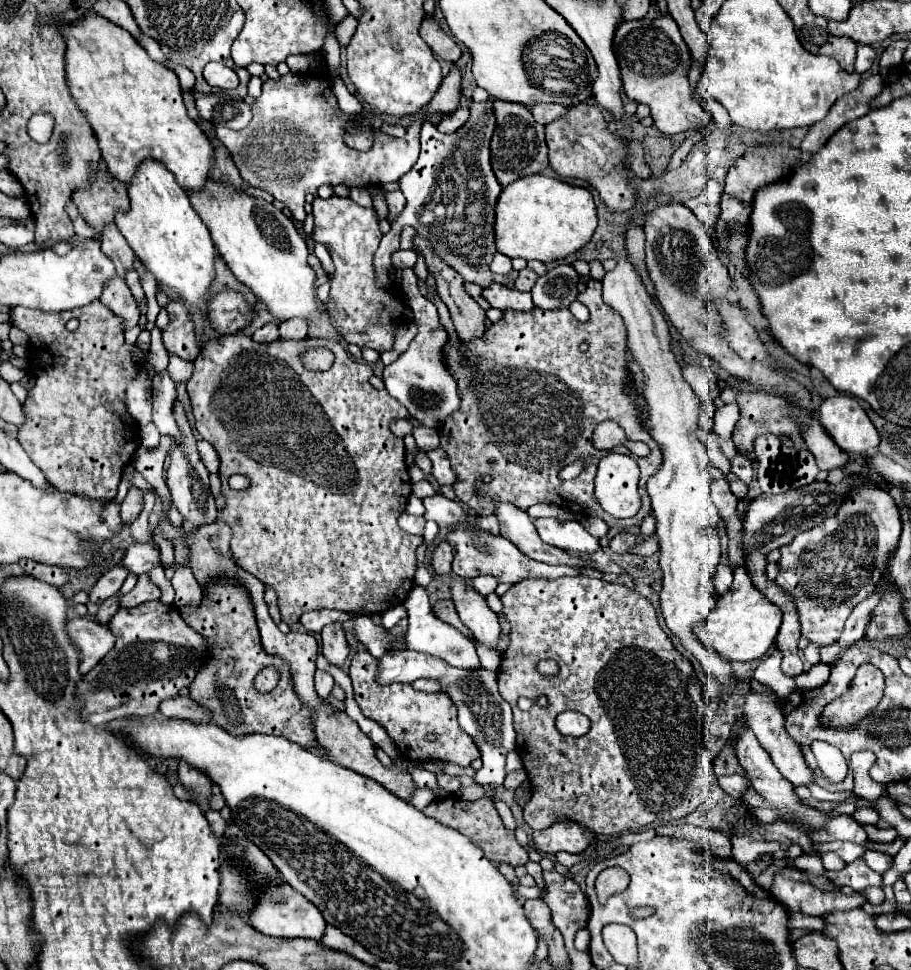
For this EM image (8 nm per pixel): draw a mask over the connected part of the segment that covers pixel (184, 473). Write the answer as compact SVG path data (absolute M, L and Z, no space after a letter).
M175 445L169 459L171 461L167 467L167 487L171 491L173 505L183 515L185 533L195 533L199 527L215 523L217 507L215 507L215 497L209 491L209 471L205 469L205 465L201 465L197 449L185 449L185 445Z

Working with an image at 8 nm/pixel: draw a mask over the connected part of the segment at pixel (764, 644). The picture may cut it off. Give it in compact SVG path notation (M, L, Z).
M735 567L733 571L733 589L725 597L719 597L717 609L705 623L695 627L695 633L705 645L717 649L717 653L721 653L721 657L729 661L761 659L775 643L781 625L781 609L755 589L751 577L743 567Z

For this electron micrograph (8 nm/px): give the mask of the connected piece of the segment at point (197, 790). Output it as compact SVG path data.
M179 761L179 779L187 789L195 793L195 801L205 809L211 791L211 779L205 777L203 771L199 773L193 765L187 765L185 761Z

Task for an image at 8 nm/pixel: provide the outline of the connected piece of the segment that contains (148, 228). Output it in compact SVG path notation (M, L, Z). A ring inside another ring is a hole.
M141 161L127 191L131 199L129 211L117 211L115 225L163 289L183 299L189 307L197 307L209 297L207 289L215 277L215 247L209 229L193 211L187 193L159 161Z

